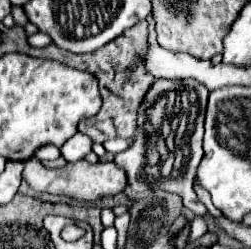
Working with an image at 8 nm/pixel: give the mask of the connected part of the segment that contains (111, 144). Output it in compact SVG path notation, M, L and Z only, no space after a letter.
M113 139L113 141L105 141L103 147L107 149L107 153L119 153L119 151L125 151L129 143L133 143L133 139Z

